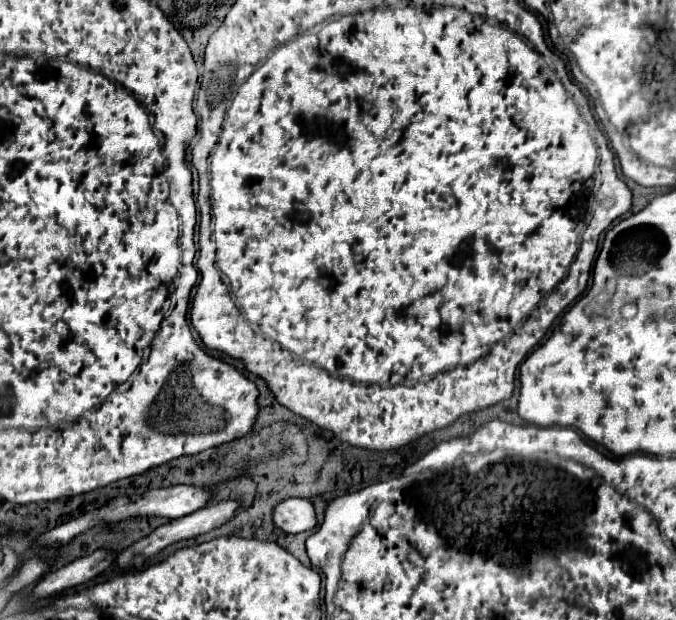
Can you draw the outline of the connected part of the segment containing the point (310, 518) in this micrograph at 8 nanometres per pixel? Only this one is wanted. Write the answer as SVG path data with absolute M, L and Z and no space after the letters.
M289 498L277 504L277 508L273 510L273 520L281 530L289 534L299 534L317 526L315 508L311 500L305 498Z

